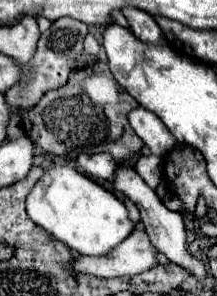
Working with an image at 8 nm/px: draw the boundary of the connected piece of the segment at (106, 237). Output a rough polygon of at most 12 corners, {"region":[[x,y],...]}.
{"region":[[56,164],[28,194],[40,228],[82,256],[134,230],[112,192]]}

